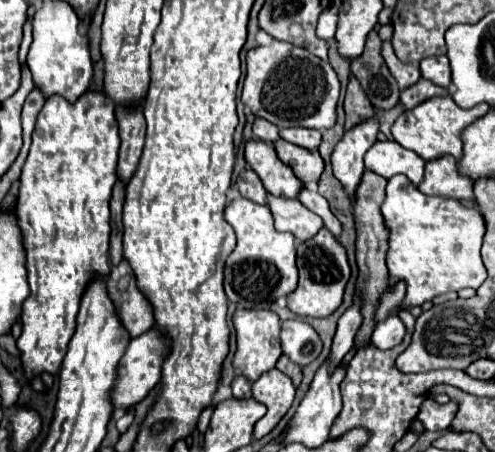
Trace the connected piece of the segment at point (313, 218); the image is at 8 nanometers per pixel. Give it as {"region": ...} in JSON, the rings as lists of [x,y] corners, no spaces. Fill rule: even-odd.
{"region":[[[269,196],[267,204],[275,216],[275,228],[279,232],[291,232],[299,242],[313,238],[313,234],[323,228],[321,218],[305,208],[299,200]]]}

